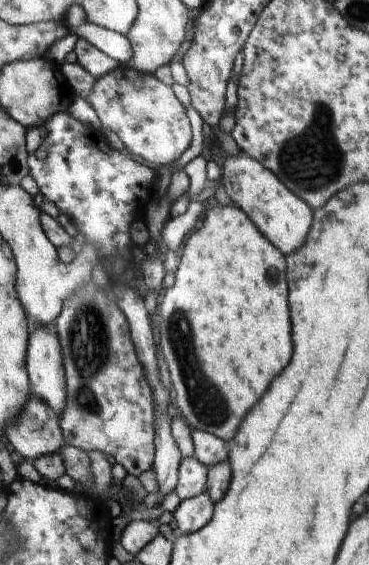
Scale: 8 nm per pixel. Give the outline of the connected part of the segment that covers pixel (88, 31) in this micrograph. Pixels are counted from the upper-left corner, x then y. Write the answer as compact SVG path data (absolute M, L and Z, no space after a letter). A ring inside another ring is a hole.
M89 23L68 26L68 30L72 34L76 34L79 39L87 40L89 44L97 46L109 58L116 60L121 65L127 64L133 58L133 47L123 34Z

